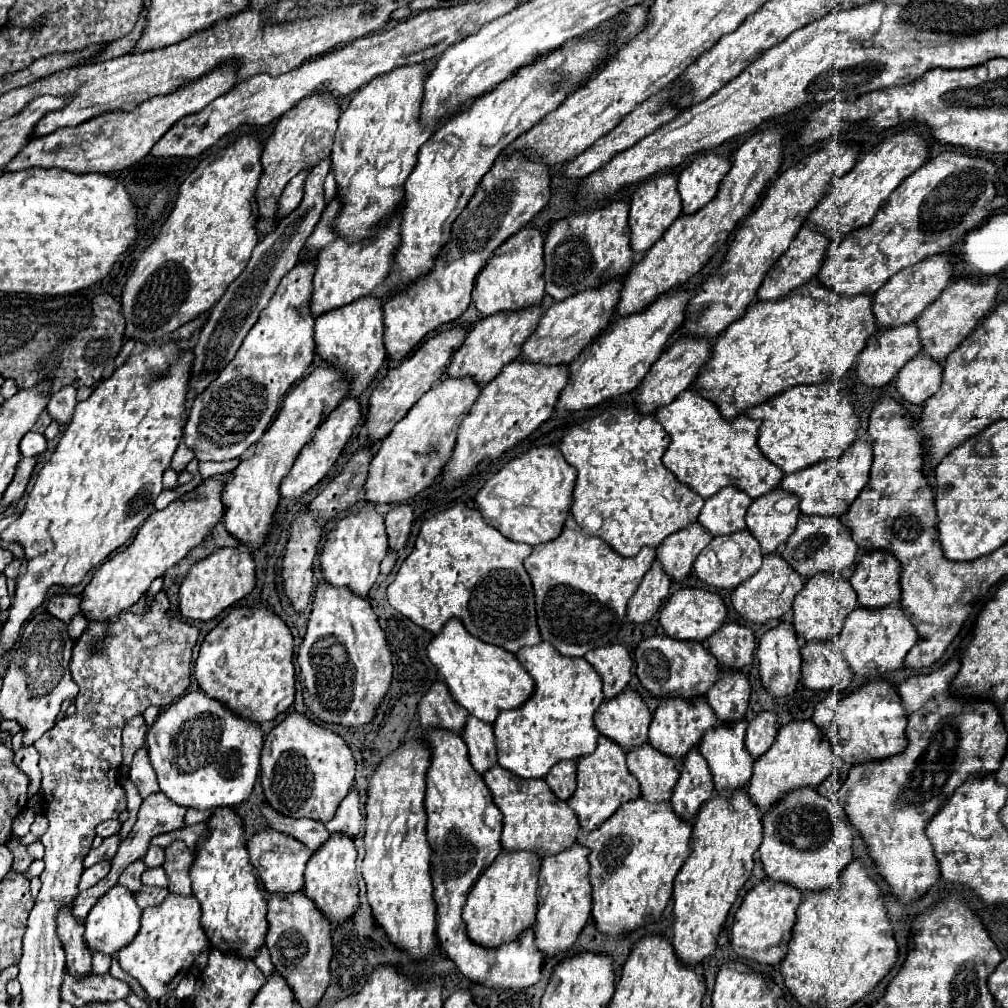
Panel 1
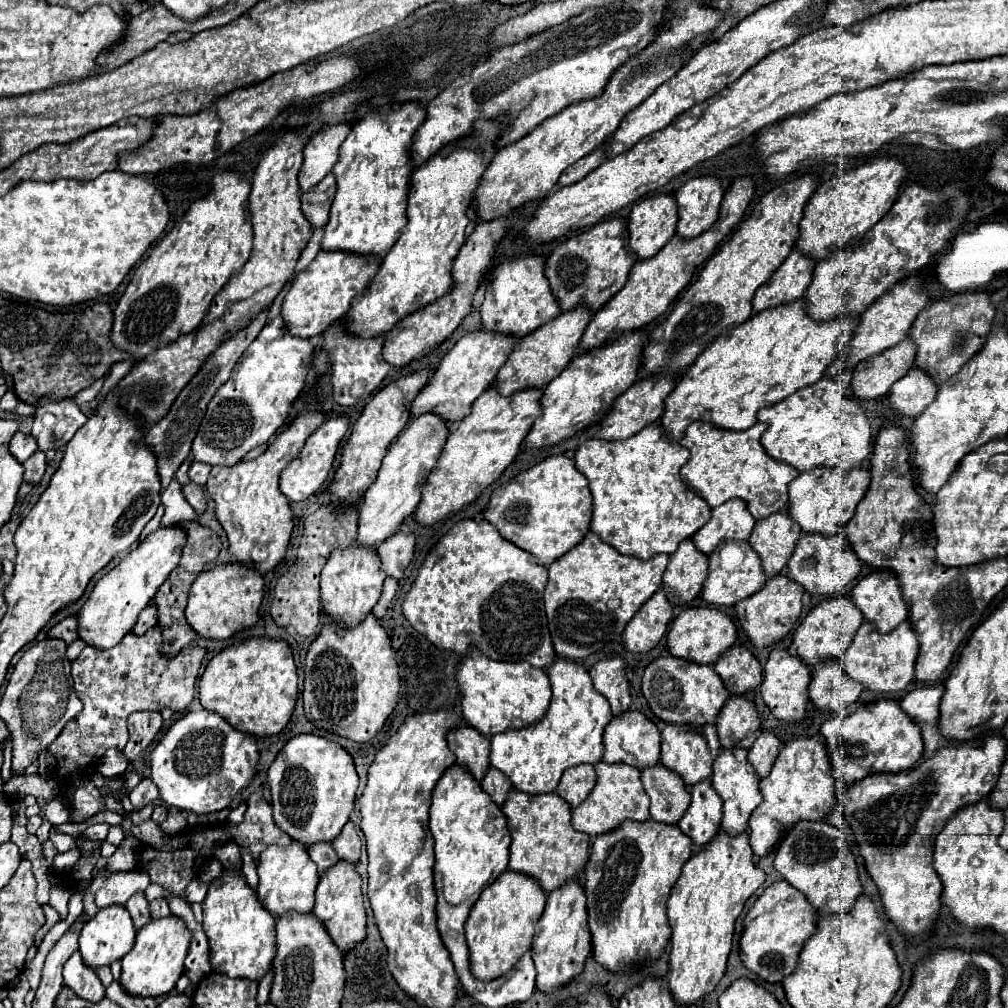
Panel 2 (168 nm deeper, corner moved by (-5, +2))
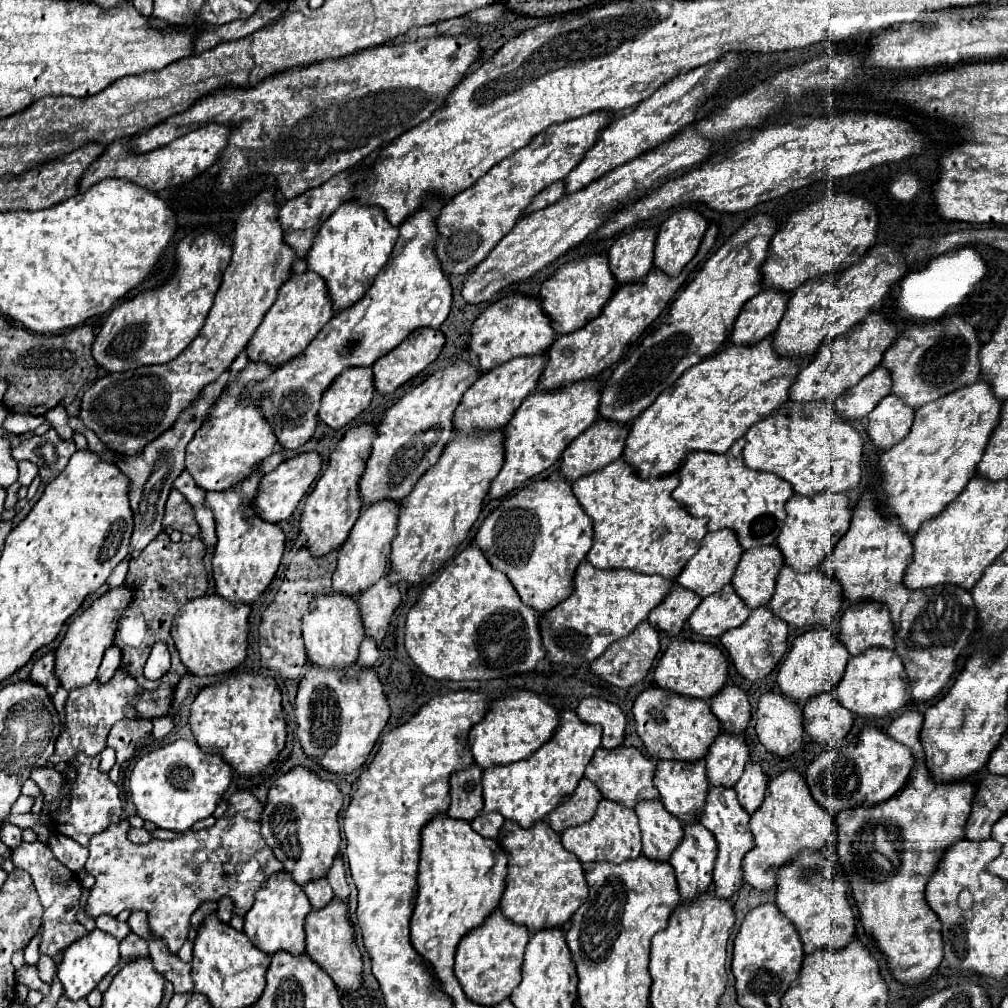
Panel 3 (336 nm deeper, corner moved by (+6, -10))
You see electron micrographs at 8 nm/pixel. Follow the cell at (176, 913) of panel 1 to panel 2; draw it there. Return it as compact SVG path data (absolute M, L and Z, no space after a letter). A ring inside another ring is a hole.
M176 915L150 919L136 937L130 953L122 957L122 987L132 995L158 997L166 995L176 987L176 981L184 975L184 959L188 955L192 941L192 931L186 927L184 919Z

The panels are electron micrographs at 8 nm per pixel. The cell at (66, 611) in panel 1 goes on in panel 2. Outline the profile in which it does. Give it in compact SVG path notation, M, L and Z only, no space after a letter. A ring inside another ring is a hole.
M68 615L68 617L62 619L60 623L56 623L56 625L50 629L50 637L64 639L66 643L78 639L78 621L76 621L76 615Z

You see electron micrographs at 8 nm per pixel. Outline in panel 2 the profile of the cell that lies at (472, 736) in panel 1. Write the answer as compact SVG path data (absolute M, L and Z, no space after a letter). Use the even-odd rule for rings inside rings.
M488 767L486 775L484 775L484 783L480 783L482 789L492 795L492 799L502 805L506 799L508 789L512 787L512 783L508 783L508 779L504 779L504 775L500 775L500 771L496 771L496 767Z

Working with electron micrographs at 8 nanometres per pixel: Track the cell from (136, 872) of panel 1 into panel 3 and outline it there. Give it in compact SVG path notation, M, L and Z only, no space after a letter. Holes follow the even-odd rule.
M131 933L127 939L121 941L121 959L123 961L131 961L131 959L145 959L149 957L149 949L147 949L147 941L137 937L135 933Z

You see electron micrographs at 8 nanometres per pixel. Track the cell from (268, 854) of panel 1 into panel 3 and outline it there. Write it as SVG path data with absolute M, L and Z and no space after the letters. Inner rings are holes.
M285 871L275 873L269 877L265 887L257 891L255 903L251 911L245 915L243 933L249 937L249 941L265 951L267 955L275 955L277 951L287 951L291 955L303 955L305 953L305 917L309 915L309 899L305 899L303 887L299 887Z

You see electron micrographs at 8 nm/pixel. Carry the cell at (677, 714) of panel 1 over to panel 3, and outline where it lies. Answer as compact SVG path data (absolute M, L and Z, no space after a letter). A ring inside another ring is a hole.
M657 761L655 787L659 789L661 803L665 809L683 823L695 823L701 817L701 807L705 807L705 791L709 791L709 781L705 775L705 761L685 763L685 761Z

